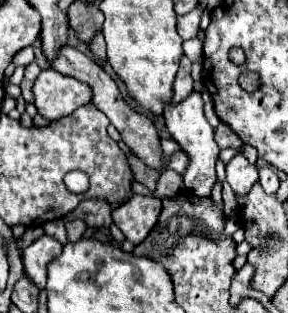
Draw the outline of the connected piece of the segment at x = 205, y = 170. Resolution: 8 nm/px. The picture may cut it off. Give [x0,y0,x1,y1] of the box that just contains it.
[163,90,219,196]

